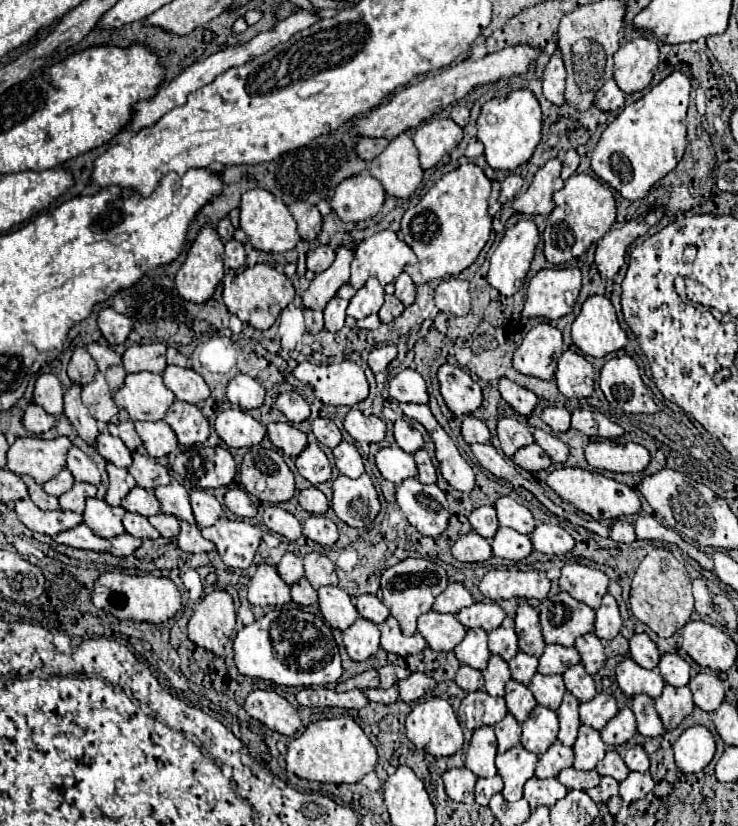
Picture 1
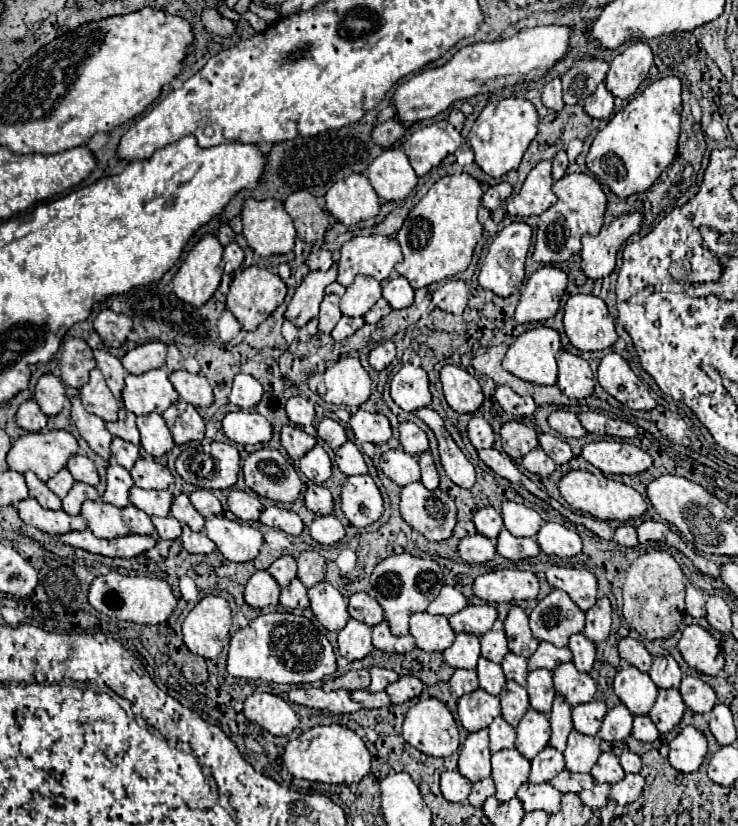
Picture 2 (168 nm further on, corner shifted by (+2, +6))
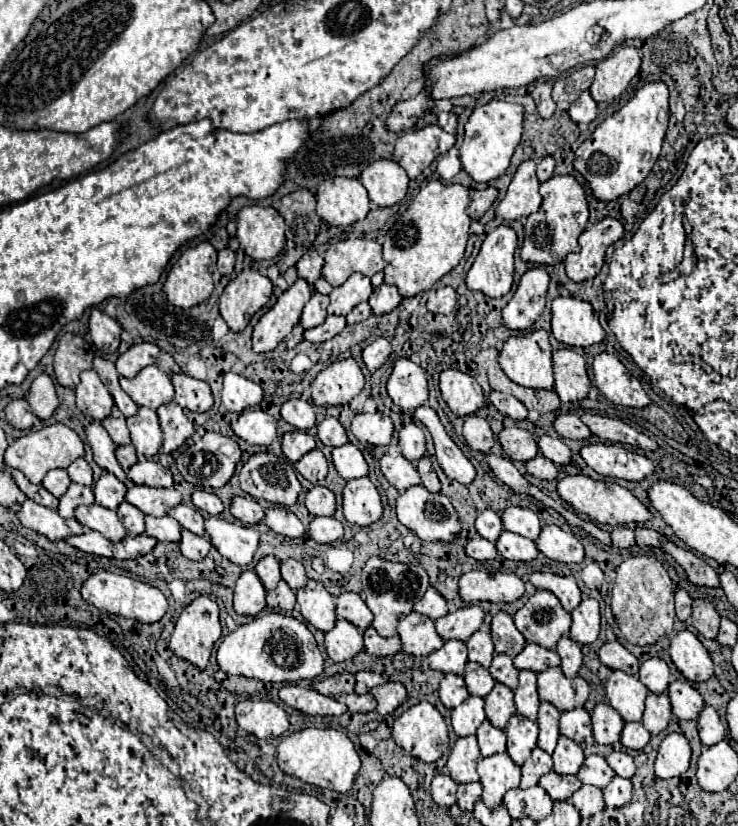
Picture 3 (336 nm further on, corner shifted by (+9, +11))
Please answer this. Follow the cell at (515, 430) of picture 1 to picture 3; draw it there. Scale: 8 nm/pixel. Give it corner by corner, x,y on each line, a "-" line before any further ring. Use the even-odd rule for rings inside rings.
509,427
499,433
499,443
511,461
529,461
537,455
537,441
527,429

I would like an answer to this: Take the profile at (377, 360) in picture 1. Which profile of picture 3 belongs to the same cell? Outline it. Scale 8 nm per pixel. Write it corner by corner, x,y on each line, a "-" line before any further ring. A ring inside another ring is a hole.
379,337
377,341
369,343
363,349
363,363
369,369
369,373
375,373
387,361
389,353
391,353
391,345
389,345
389,341
385,337

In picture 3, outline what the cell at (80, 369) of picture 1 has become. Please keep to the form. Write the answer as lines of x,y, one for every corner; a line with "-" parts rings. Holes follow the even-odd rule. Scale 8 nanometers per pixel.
65,333
59,339
59,347
55,353
55,379
63,387
71,387
79,383
79,373
83,369
91,369
91,355
85,349
83,337
75,333

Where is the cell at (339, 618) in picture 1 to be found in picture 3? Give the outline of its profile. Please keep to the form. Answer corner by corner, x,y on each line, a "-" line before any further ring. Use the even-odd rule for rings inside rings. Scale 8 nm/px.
307,581
303,589
297,589
297,603
303,619
321,631
331,631
335,617
335,597
319,581

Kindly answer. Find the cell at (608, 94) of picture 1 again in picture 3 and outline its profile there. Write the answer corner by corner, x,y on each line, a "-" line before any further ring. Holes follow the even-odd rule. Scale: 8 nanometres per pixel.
583,91
581,97
571,103
569,115
575,123
591,123
597,117
597,101
591,97
589,91

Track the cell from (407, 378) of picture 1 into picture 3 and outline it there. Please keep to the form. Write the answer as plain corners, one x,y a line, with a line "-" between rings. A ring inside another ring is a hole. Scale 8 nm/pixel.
399,359
389,375
387,393
393,403
405,411
421,407
429,397
425,371
411,359

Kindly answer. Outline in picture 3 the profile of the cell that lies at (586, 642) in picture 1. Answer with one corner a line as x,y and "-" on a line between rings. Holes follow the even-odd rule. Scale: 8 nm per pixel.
563,635
557,643
557,649
555,649
561,657
561,669
567,677
575,677
579,667
581,667
581,659
583,659
583,653
581,653
581,647
577,641
573,641
571,637

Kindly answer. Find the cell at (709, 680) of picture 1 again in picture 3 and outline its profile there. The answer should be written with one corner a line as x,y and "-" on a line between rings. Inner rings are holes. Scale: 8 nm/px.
681,679
669,685
669,699
673,705
673,713
679,719
697,719
705,705
701,693
689,681
681,681

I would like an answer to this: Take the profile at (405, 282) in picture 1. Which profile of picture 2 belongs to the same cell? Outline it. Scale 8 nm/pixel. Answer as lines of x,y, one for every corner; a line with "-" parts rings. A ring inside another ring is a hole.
396,274
382,288
382,298
388,300
392,310
402,310
402,308
408,308
414,302
414,290
410,288
408,280
404,280
404,276

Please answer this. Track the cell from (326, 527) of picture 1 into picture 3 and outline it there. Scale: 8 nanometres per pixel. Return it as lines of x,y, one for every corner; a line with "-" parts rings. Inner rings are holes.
315,517
309,525
309,535
317,543
333,543
343,537
343,525
335,517

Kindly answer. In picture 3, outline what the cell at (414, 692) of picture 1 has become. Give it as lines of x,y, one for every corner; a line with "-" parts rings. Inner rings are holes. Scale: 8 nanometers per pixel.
385,683
385,685
377,685
369,691
375,699
377,699
377,711
381,715
391,715
405,699
407,699
407,691
401,683

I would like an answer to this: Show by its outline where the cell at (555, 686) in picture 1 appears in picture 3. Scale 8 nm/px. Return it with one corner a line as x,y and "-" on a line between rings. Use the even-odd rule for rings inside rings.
521,671
519,687
515,689
515,709
519,715
535,721
539,711
539,693
537,693
537,673

